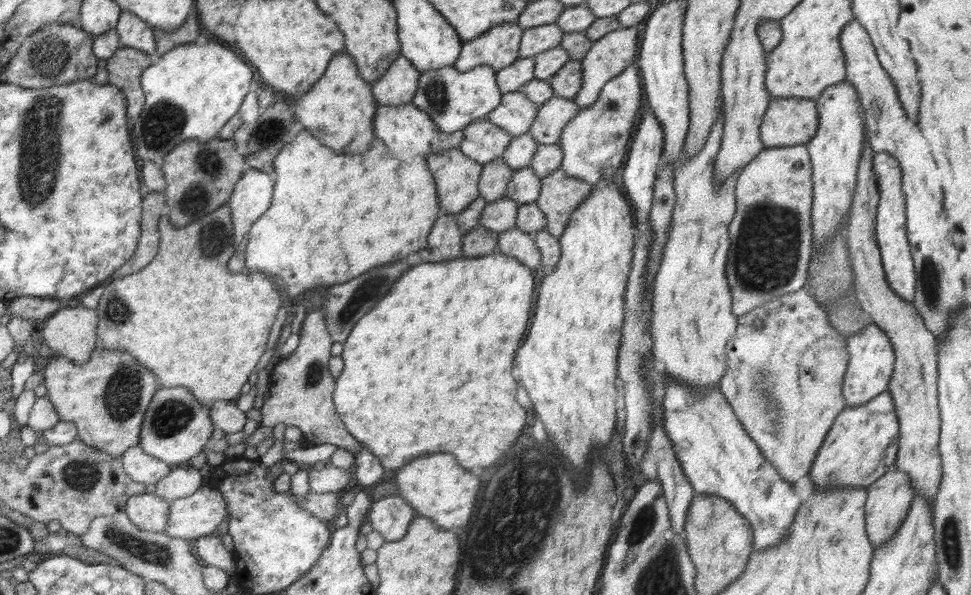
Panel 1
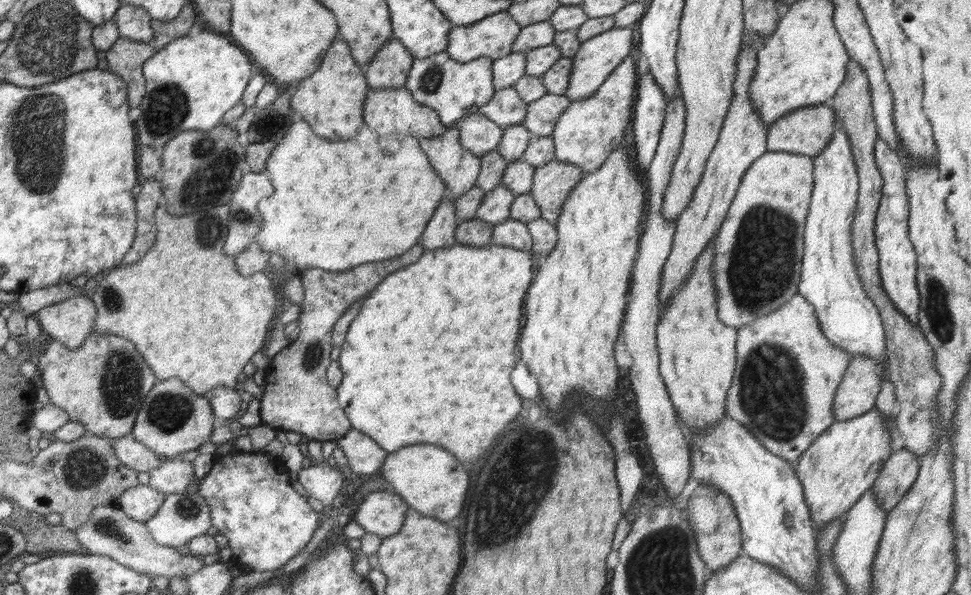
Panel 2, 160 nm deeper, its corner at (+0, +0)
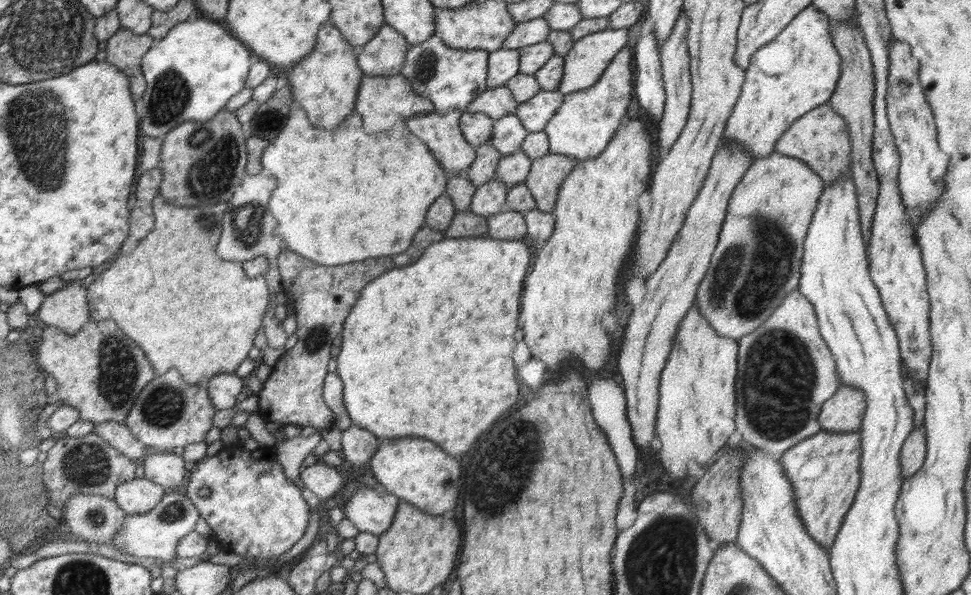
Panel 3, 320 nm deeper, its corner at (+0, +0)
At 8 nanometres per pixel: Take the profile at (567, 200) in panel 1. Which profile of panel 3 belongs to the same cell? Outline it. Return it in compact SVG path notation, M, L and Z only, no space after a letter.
M548 152L531 162L524 183L535 198L536 209L549 213L554 210L560 185L577 161L574 155Z

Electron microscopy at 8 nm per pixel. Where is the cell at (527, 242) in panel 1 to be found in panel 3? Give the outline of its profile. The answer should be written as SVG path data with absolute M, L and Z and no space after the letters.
M504 210L487 217L486 236L498 240L528 238L523 213Z

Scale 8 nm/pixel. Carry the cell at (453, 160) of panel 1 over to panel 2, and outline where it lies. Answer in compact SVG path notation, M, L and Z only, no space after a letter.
M452 123L440 136L423 138L420 145L445 181L448 200L454 200L477 184L481 158L462 146L457 123Z

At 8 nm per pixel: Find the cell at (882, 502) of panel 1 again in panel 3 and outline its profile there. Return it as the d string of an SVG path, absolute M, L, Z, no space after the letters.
M923 426L916 427L902 446L899 461L903 480L910 478L923 465L927 453L926 433Z

